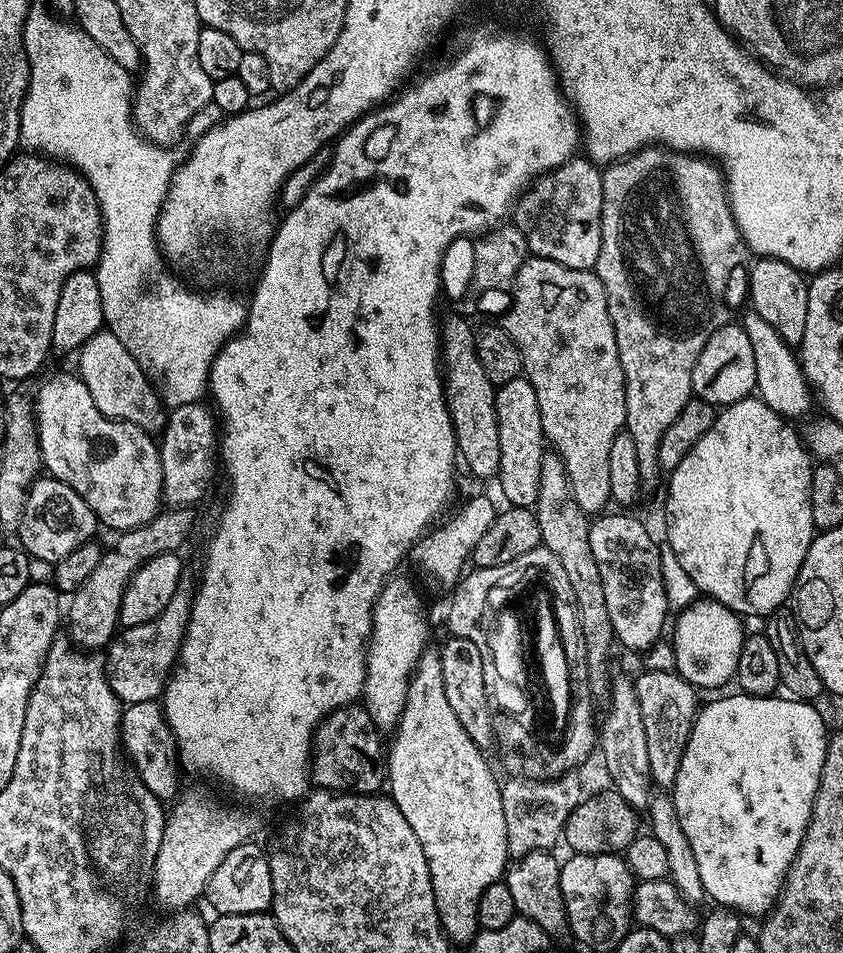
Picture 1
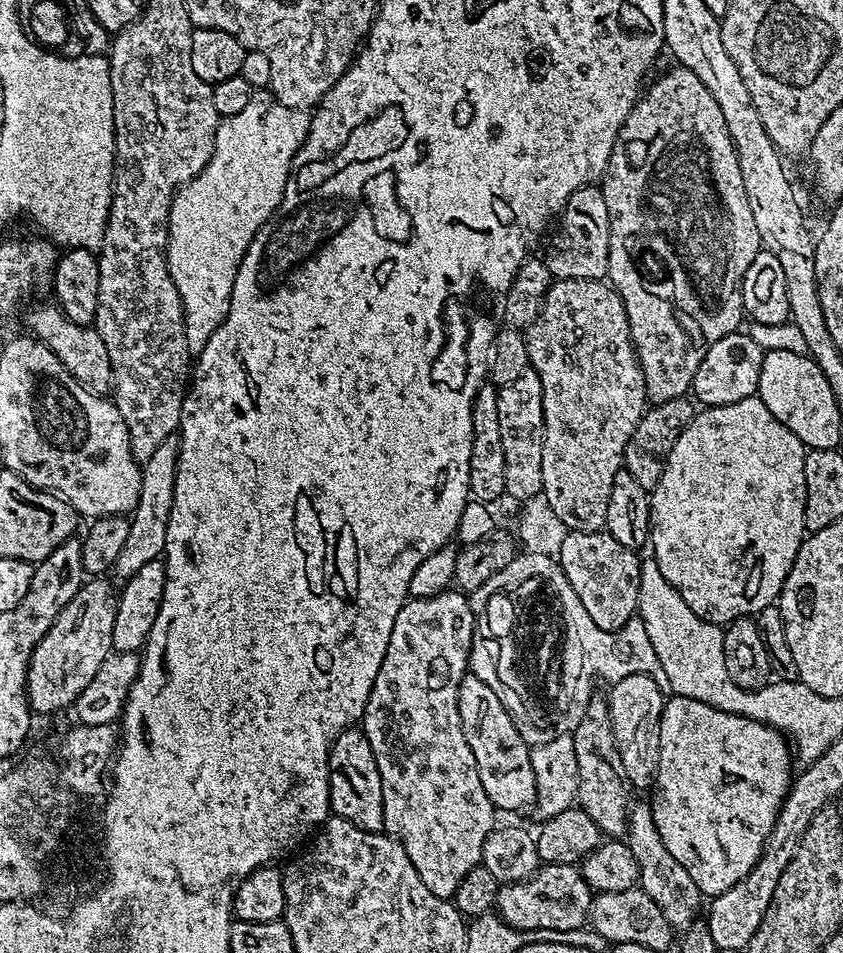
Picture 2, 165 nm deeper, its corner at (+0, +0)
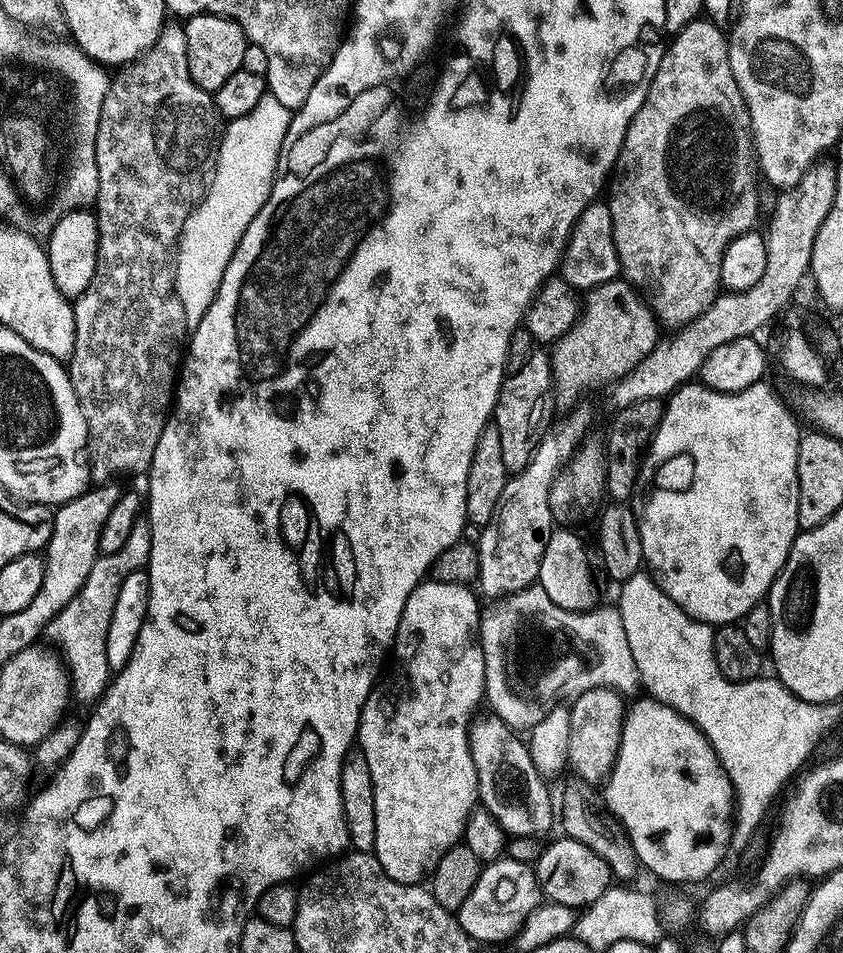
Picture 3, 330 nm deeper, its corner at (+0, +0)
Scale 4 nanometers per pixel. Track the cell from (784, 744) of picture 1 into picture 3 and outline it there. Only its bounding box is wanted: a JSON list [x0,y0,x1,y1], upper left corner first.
[603,698,734,884]

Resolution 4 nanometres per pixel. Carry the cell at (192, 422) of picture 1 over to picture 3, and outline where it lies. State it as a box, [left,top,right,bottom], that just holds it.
[49,519,152,694]

